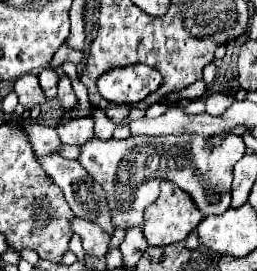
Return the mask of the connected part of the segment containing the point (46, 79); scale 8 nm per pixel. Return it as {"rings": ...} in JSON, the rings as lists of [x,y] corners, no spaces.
{"rings":[[[49,67],[49,69],[41,71],[41,75],[39,75],[39,81],[41,81],[41,89],[45,91],[47,99],[53,99],[53,97],[57,95],[57,81],[59,81],[59,77],[57,77],[57,71],[55,71],[53,67]]]}

